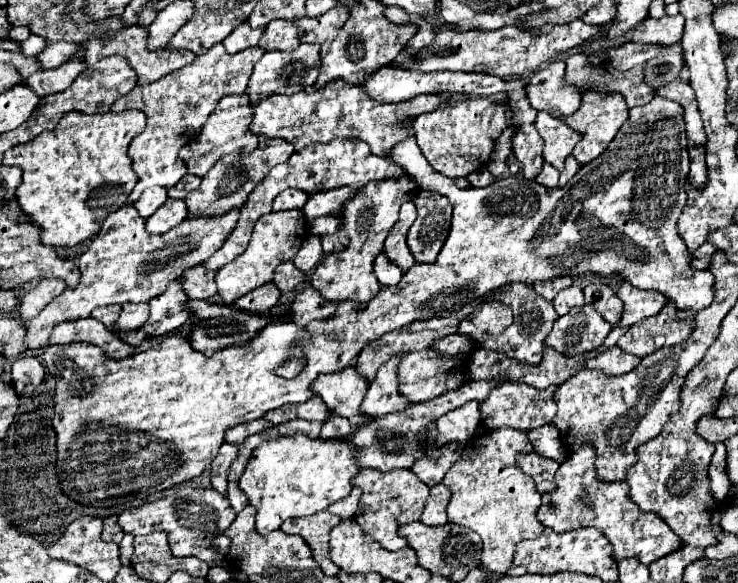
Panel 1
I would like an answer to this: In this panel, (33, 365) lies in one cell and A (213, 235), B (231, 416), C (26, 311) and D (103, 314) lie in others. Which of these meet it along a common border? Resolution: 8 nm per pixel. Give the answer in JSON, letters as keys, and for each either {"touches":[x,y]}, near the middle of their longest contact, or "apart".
{"A":{"touches":[29,355]},"B":{"touches":[43,363]},"C":"apart","D":"apart"}

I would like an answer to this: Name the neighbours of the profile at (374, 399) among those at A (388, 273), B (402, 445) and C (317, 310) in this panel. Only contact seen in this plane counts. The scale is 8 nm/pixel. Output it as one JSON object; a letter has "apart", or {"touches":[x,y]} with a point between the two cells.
{"A":"apart","B":{"touches":[392,412]},"C":"apart"}

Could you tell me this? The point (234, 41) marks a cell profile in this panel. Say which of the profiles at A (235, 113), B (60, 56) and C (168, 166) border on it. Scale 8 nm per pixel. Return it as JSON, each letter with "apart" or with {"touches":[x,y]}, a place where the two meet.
{"A":"apart","B":"apart","C":{"touches":[236,52]}}

